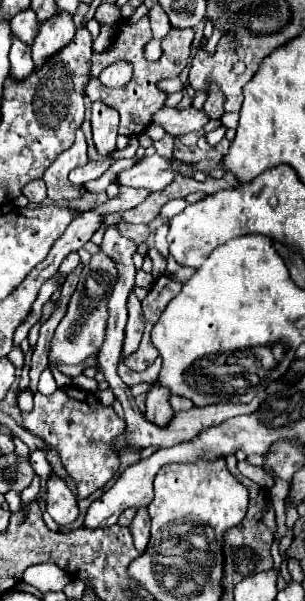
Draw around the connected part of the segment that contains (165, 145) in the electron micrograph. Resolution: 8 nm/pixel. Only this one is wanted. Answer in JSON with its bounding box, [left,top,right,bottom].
[154,134,174,160]

